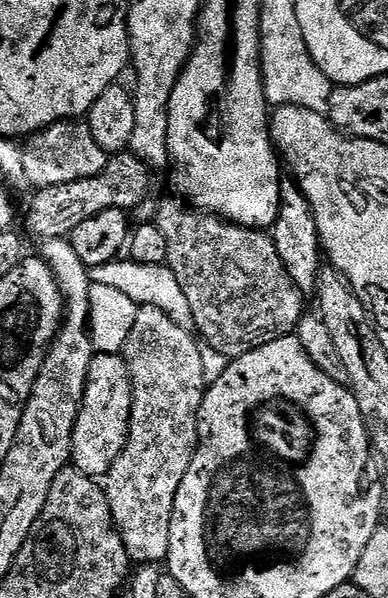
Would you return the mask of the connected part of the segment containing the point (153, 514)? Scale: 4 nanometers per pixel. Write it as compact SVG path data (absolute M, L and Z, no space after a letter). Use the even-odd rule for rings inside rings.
M154 303L143 304L137 310L136 320L134 321L134 329L130 329L130 337L126 344L127 362L130 364L132 372L132 419L129 422L129 437L126 441L125 448L122 449L121 455L112 463L112 468L106 472L106 490L108 492L108 501L112 504L112 512L115 515L115 522L118 524L118 530L124 539L128 550L133 556L141 555L144 561L158 561L154 559L167 560L168 550L170 549L170 525L176 514L176 494L182 485L182 479L186 477L186 469L190 469L190 461L194 457L196 448L200 445L200 406L204 400L204 392L206 390L206 376L204 373L204 356L205 352L200 351L200 347L196 344L196 339L183 327L181 320L177 316L171 315L170 312Z

